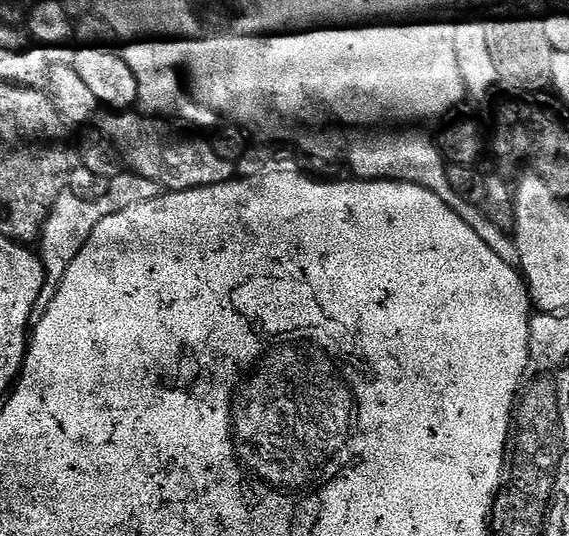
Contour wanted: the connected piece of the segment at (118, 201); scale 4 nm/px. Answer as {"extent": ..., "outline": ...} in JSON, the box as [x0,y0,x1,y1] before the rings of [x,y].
{"extent":[31,175,164,324],"outline":[[[135,175],[125,176],[117,182],[115,187],[118,188],[111,195],[103,194],[93,203],[74,197],[69,189],[63,191],[62,196],[56,201],[54,212],[50,215],[50,220],[44,225],[40,236],[42,268],[46,271],[46,281],[50,285],[42,290],[40,297],[36,297],[36,305],[32,305],[31,324],[40,322],[48,314],[48,308],[52,306],[52,301],[58,292],[57,286],[54,285],[62,282],[64,273],[68,273],[68,265],[72,265],[76,253],[80,253],[80,249],[88,241],[92,230],[96,229],[96,225],[100,225],[100,221],[104,221],[104,217],[116,215],[136,204],[147,203],[148,200],[159,199],[164,193],[162,187],[157,183]]]}

